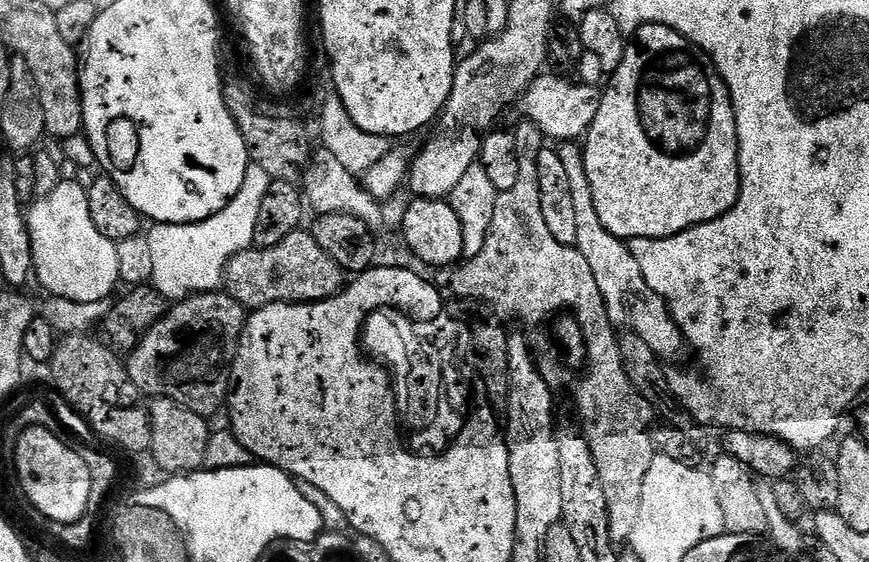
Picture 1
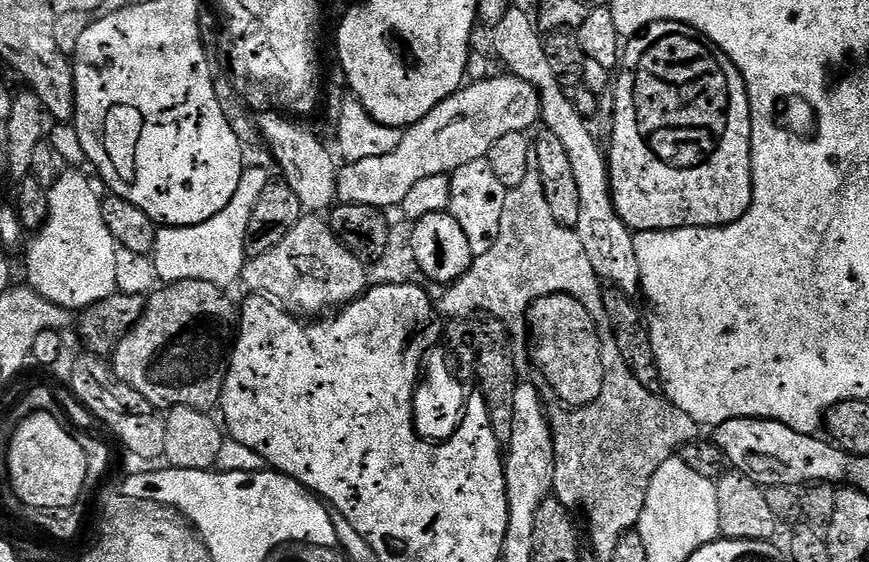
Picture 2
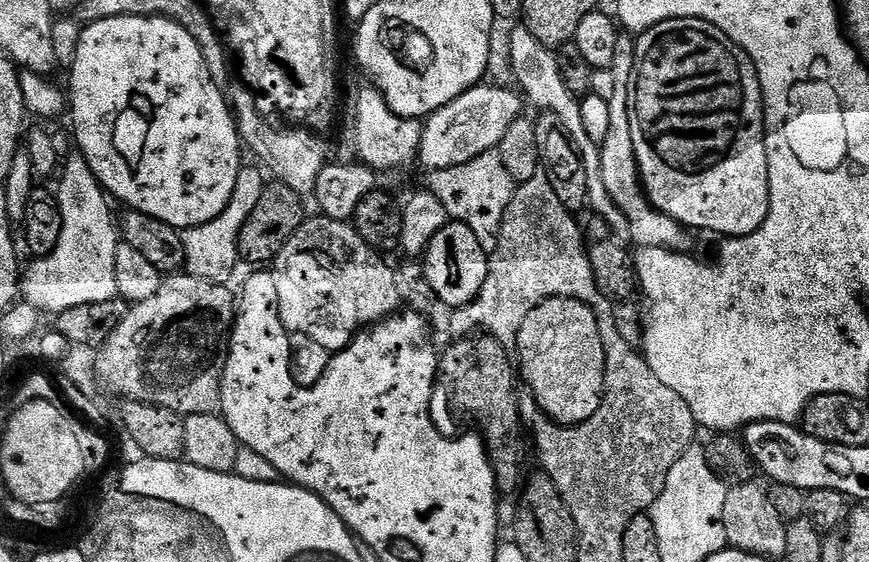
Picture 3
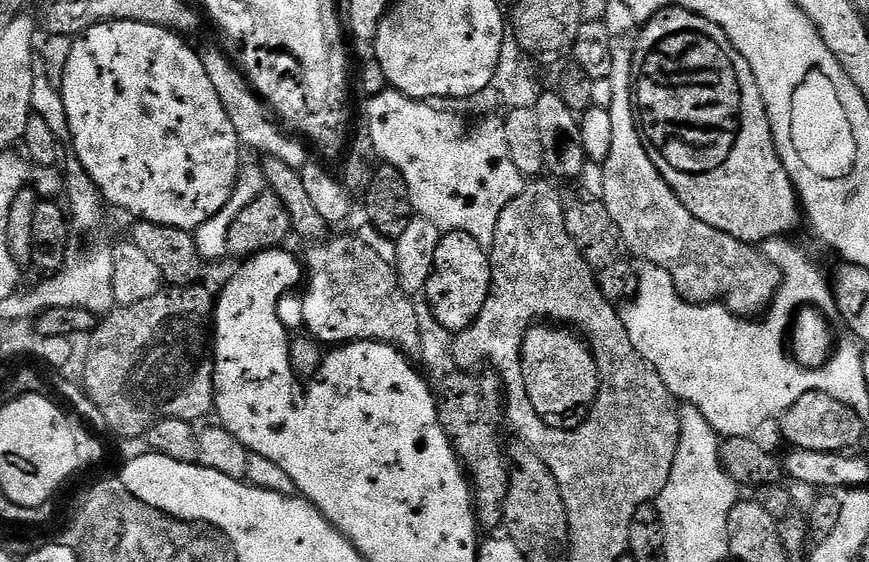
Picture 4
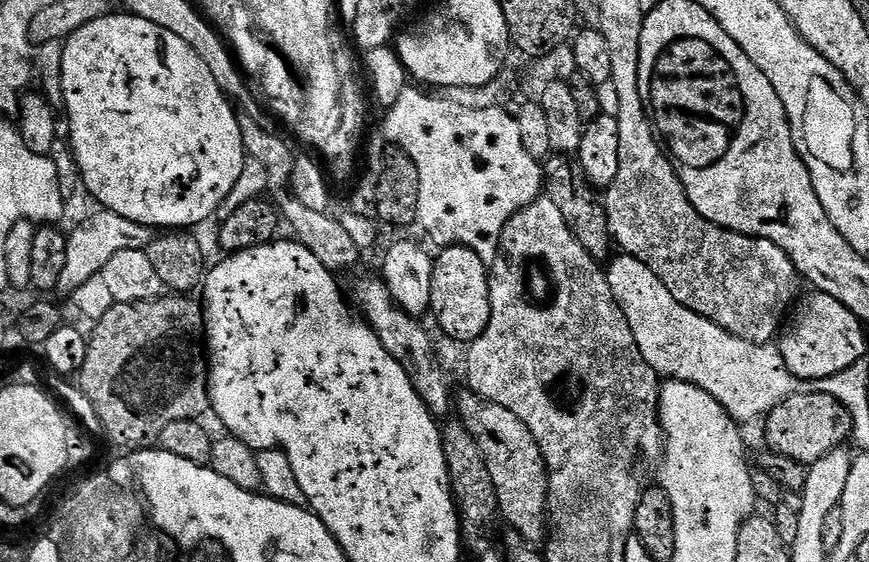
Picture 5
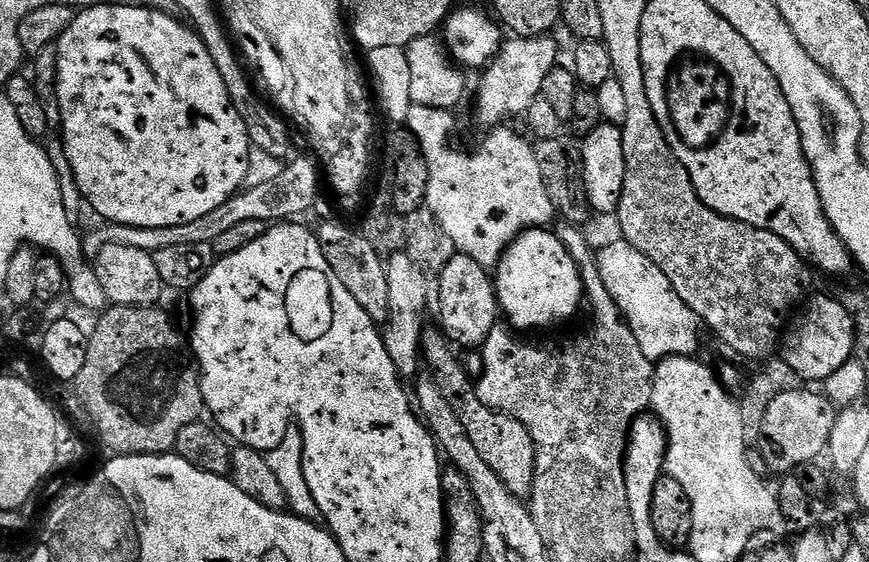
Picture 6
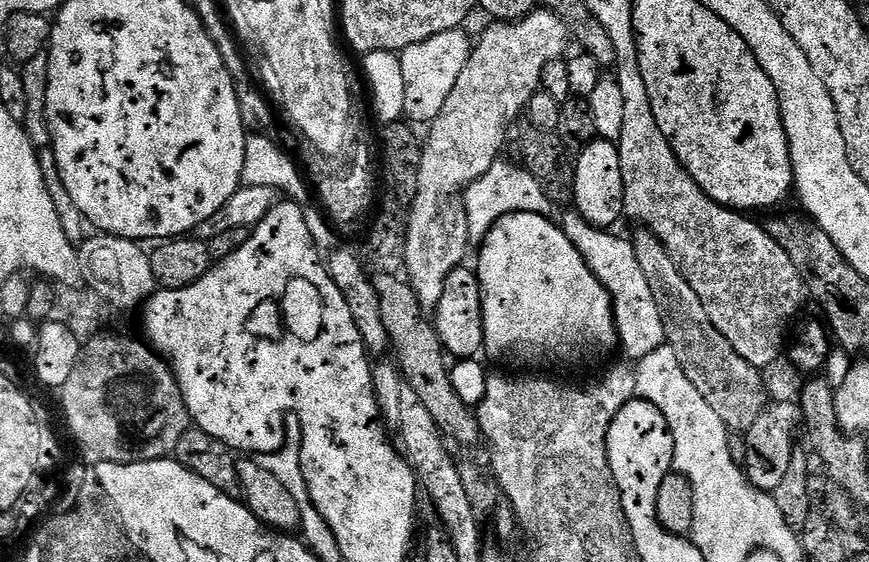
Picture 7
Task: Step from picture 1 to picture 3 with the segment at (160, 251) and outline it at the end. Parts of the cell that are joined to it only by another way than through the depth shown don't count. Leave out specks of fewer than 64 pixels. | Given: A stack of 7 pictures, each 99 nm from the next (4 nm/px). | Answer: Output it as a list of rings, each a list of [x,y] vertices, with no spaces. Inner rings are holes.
[[[248,164],[243,165],[238,174],[238,181],[234,186],[234,194],[227,204],[226,210],[210,223],[185,229],[181,233],[185,267],[189,275],[206,278],[208,281],[216,283],[229,283],[231,281],[230,276],[236,264],[238,265],[239,259],[237,236],[242,224],[256,207],[266,183],[265,173],[260,168],[259,170],[248,166]]]

